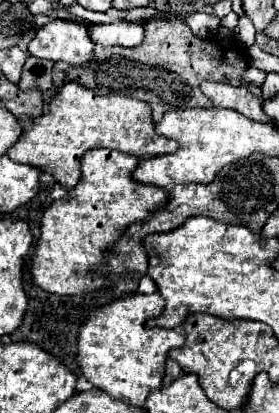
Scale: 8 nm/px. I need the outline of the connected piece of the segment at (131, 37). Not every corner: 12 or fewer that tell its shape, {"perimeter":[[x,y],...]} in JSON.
{"perimeter":[[141,21],[91,25],[101,45],[137,47],[145,29]]}

